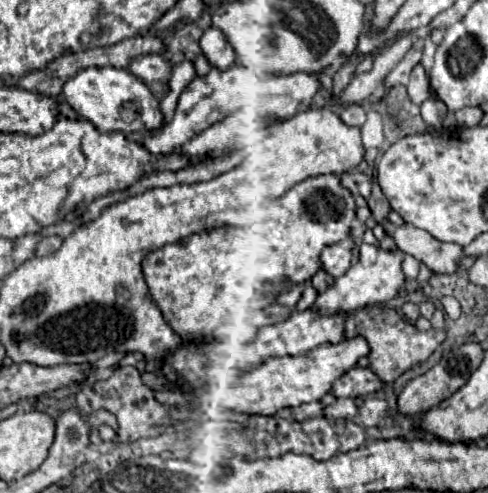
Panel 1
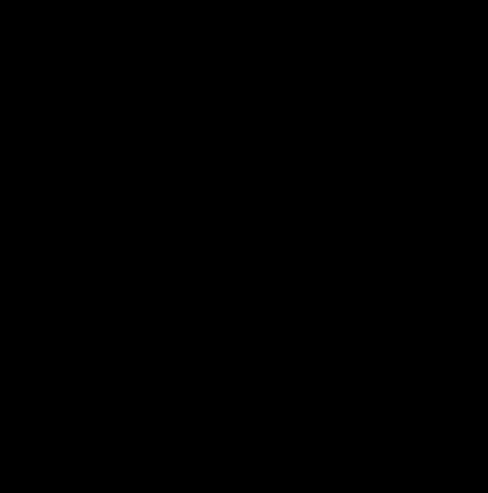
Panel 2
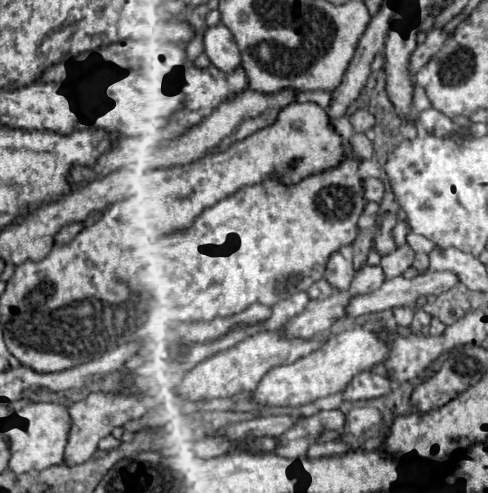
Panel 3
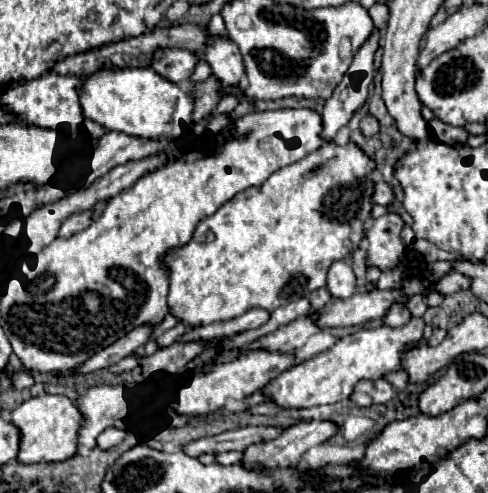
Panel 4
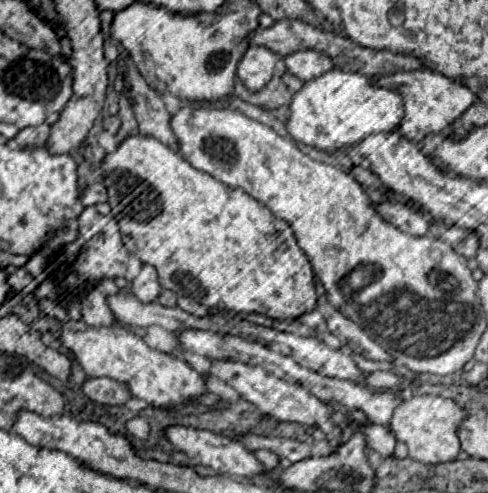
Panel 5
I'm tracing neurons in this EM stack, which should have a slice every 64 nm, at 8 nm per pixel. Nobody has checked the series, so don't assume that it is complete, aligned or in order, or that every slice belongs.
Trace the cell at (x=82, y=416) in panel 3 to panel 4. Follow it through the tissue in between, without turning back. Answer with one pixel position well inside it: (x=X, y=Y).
(x=103, y=405)

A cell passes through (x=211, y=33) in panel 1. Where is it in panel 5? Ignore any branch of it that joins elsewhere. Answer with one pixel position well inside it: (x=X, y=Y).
(x=257, y=65)

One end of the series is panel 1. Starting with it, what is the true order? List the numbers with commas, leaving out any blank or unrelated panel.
1, 3, 4, 5

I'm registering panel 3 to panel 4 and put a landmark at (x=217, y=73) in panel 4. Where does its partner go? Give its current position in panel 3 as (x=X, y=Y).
(x=217, y=67)

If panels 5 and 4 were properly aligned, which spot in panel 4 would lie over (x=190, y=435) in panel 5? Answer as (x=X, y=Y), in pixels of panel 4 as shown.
(x=297, y=435)

